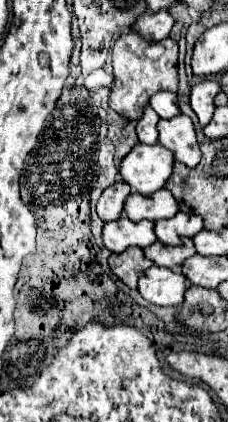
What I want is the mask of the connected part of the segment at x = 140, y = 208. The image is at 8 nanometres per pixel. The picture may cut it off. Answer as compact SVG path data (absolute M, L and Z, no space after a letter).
M165 188L153 192L153 194L137 194L131 192L125 200L125 208L123 214L133 220L133 222L141 222L141 220L161 220L161 218L171 218L173 214L177 214L177 202L173 198L173 194Z

